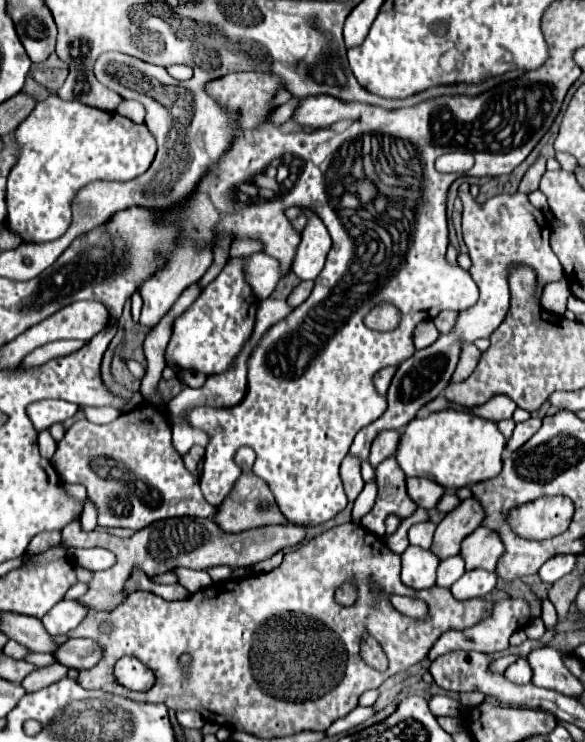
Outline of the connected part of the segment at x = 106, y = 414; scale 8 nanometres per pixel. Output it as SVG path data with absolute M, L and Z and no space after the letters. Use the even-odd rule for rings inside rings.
M80 407L80 409L84 411L86 419L92 423L110 423L120 415L120 411L112 407Z

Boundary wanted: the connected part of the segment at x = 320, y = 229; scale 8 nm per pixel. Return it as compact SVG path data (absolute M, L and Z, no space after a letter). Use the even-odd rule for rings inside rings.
M308 211L306 217L308 217L308 223L302 229L302 243L298 247L292 271L300 279L316 279L330 251L330 235L322 225L322 221L318 219L318 215Z

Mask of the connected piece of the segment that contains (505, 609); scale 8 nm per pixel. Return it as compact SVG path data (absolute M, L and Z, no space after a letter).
M498 599L498 601L494 601L494 611L486 621L482 621L478 625L472 625L470 629L464 629L464 631L442 633L442 637L430 649L428 657L434 661L436 657L440 657L444 653L450 653L450 651L478 651L478 653L504 651L504 649L508 649L510 635L518 629L524 629L528 623L530 623L530 607L528 607L526 601L522 601L522 599Z

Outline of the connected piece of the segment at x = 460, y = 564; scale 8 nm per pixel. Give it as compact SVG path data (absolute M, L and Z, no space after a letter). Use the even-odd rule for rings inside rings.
M448 557L438 565L438 577L436 577L436 585L438 587L450 587L456 579L462 577L464 573L464 561L462 557Z

